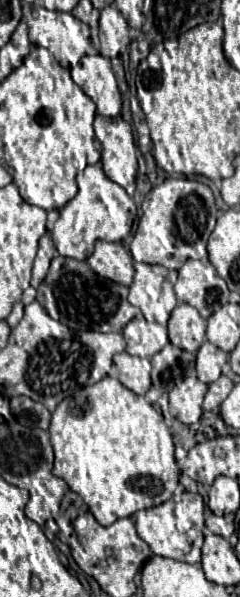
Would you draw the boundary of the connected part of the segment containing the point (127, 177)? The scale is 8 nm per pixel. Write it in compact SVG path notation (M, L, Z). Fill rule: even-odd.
M98 114L94 132L102 144L102 166L106 176L126 188L134 182L138 170L132 126L120 116L104 118Z

